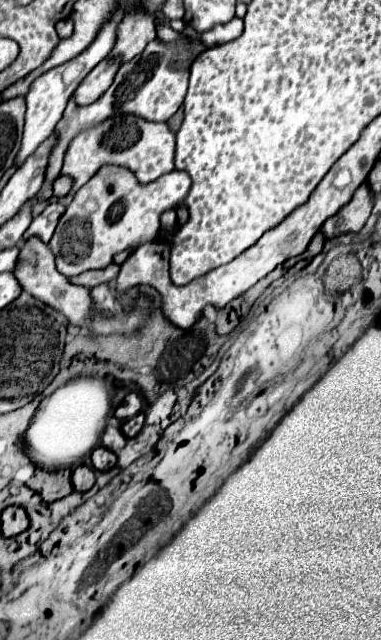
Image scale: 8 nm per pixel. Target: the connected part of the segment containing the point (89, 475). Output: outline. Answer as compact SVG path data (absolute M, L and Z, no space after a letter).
M81 463L81 465L75 467L71 481L73 481L73 489L75 491L87 491L95 483L95 473L93 473L91 467L87 467L85 463Z

